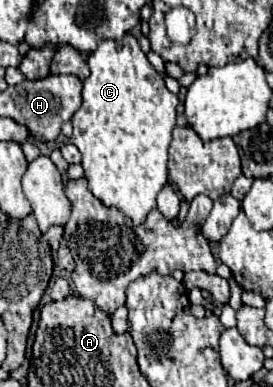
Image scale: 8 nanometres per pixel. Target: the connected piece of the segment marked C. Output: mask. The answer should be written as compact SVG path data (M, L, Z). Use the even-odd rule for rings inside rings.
M126 34L122 46L118 48L114 40L104 40L98 44L96 52L88 58L90 76L84 80L82 106L72 116L74 136L72 144L82 154L82 168L88 180L90 192L106 206L116 208L128 216L136 226L140 226L148 212L156 208L158 192L168 184L168 146L172 140L172 128L176 124L178 96L174 96L166 86L162 76L146 60L140 44L134 36Z

